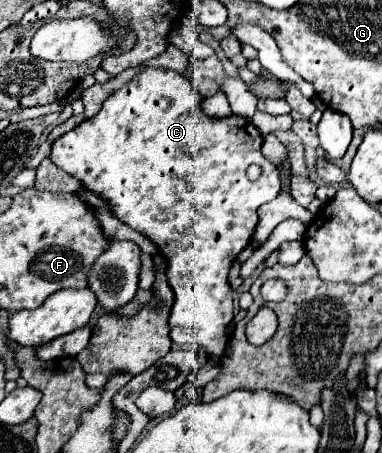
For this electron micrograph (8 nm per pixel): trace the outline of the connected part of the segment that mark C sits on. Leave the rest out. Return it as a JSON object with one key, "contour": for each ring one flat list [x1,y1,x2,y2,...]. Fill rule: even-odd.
{"contour":[[144,69,136,79,132,79,126,87,122,87,120,91,116,91,114,95,110,95,100,113,94,115,92,119,86,119,84,123,80,123,76,129,68,131,66,135,62,135,58,141,54,141,54,149,50,153,50,159,60,167,64,169,68,175,76,177,84,189,100,195,104,201,112,201,114,203,108,203,110,205,110,211,122,221,126,223,128,227,132,227,134,231,142,233,144,237,148,237,160,251,160,255,166,259,168,267,166,267,166,279,168,279,168,285,172,287,174,291,174,305,172,305,172,313,170,313,170,325,180,325,184,327,192,337,194,341,212,357,212,359,218,359,226,347,226,327,230,325,232,317,234,317,234,307,232,307,232,291,230,291,230,285,228,285,228,271,232,267,232,263,236,261,236,257,240,255,240,251,252,241,252,235,254,235,254,229,256,229,256,223,258,223,258,207,276,199,278,193,280,193,280,179,278,179,278,169,262,155,260,147,262,147,262,133,256,129,256,125,246,119,246,117,236,117,236,115,230,115,230,117,224,117,224,119,216,119,216,117,208,117,202,109,200,109,200,95,192,89,192,85,188,83,188,79,182,75,182,73,176,73,176,71,166,71,166,69],[256,163,262,167,262,173,256,181,250,181,246,177,246,169],[168,195,172,195,172,203,156,203,158,199,166,199]]}

